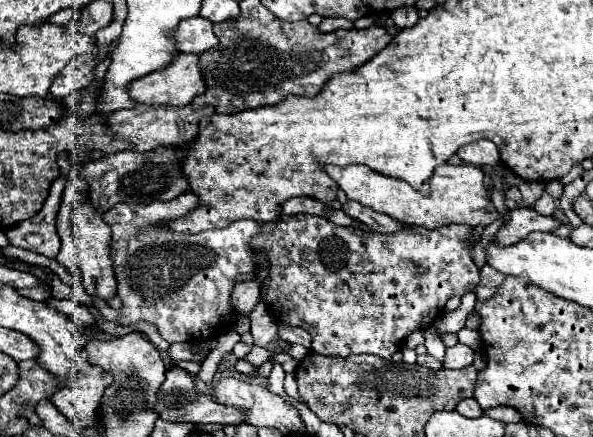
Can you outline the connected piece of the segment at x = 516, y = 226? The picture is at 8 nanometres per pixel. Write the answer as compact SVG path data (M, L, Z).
M512 209L510 219L502 223L498 233L494 235L494 243L500 247L508 247L520 239L524 239L532 231L552 231L560 225L554 217L538 215L534 209Z

